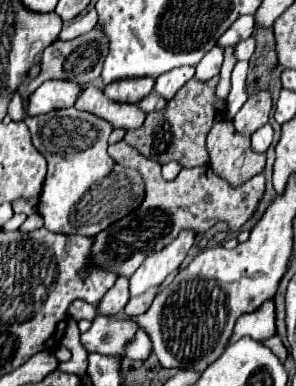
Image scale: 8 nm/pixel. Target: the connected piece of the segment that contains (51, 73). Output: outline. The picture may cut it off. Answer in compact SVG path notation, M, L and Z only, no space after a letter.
M95 27L91 33L79 35L77 39L71 41L63 41L57 39L55 43L51 43L45 51L43 51L43 59L41 59L41 73L35 81L29 81L29 85L23 91L23 99L29 97L31 91L35 91L43 81L49 79L63 79L63 81L73 81L81 87L87 87L91 83L95 83L101 75L101 67L103 67L103 59L107 55L107 39L103 37L103 33Z

